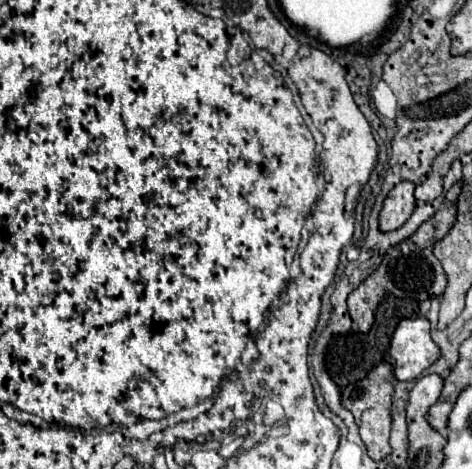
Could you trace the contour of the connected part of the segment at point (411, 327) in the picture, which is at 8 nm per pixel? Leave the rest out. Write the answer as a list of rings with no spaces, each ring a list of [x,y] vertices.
[[[424,317],[404,319],[390,341],[390,357],[398,381],[412,381],[442,357],[440,347],[430,337],[430,321]]]

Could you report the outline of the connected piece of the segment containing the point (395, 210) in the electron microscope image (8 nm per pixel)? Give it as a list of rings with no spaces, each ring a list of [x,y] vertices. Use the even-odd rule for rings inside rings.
[[[400,181],[386,197],[384,207],[380,211],[380,229],[382,231],[396,231],[400,229],[416,209],[414,197],[416,185],[412,181]]]

